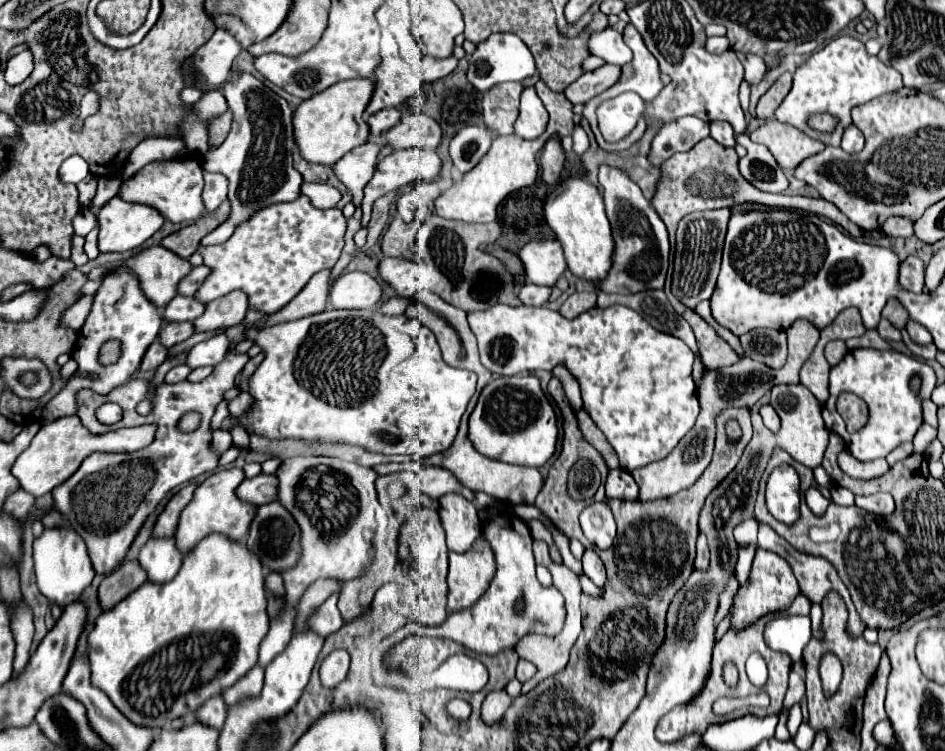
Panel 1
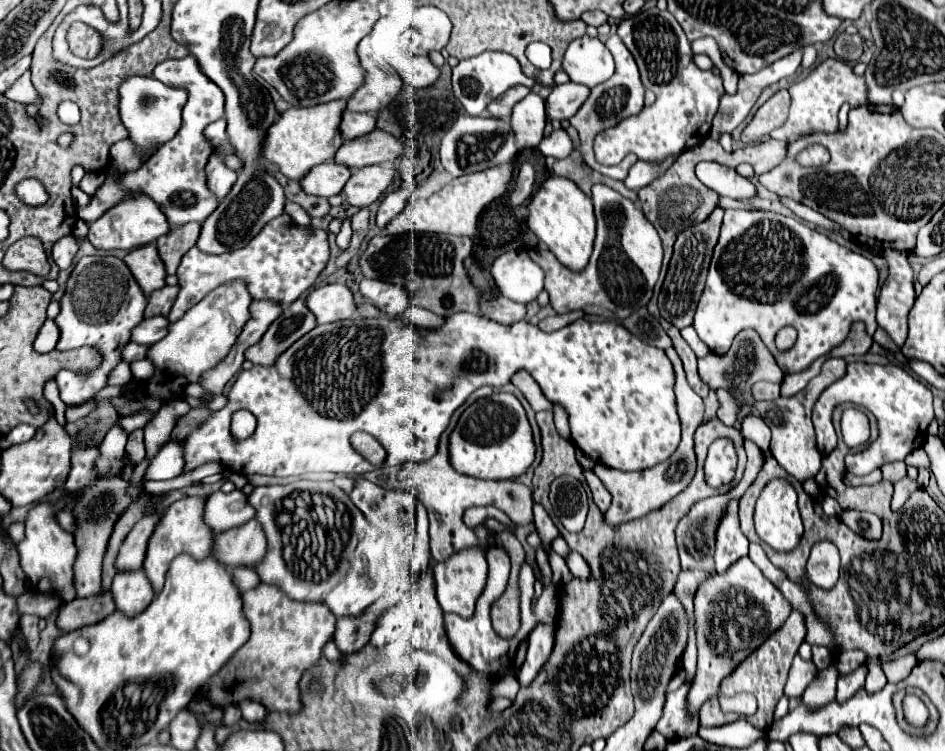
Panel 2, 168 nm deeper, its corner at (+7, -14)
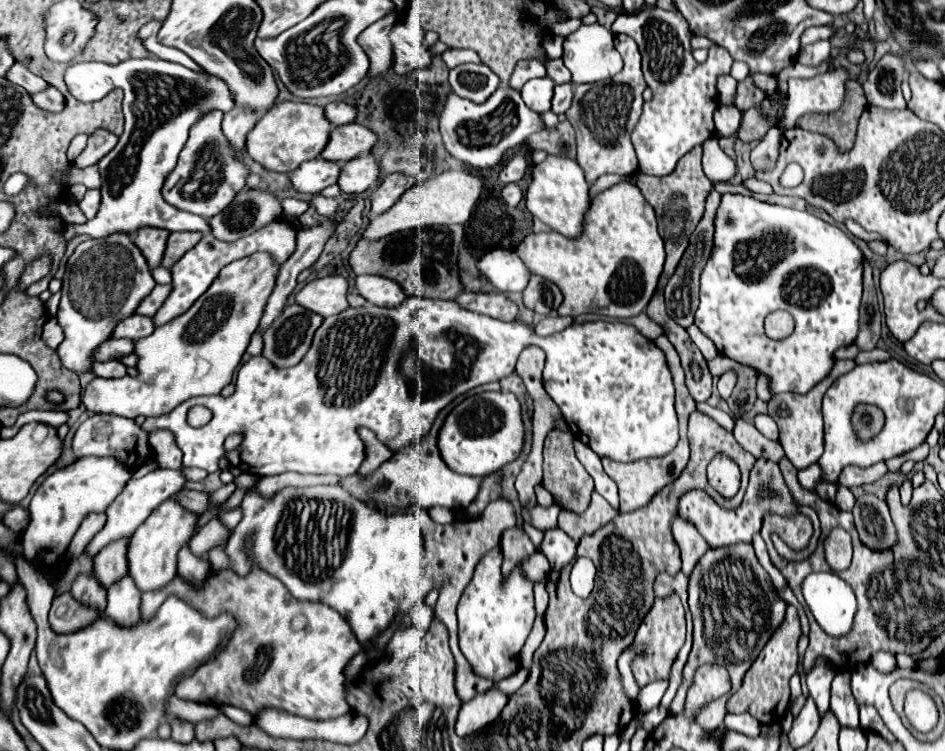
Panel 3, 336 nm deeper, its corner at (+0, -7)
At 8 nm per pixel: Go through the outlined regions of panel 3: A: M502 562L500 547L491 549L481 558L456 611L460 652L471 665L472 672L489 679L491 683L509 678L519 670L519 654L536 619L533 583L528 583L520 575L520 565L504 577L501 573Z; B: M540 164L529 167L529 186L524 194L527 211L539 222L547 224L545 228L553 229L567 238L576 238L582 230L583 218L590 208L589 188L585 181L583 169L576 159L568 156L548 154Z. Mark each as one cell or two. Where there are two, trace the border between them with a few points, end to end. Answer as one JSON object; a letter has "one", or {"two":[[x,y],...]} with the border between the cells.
{"A":"one","B":"one"}

